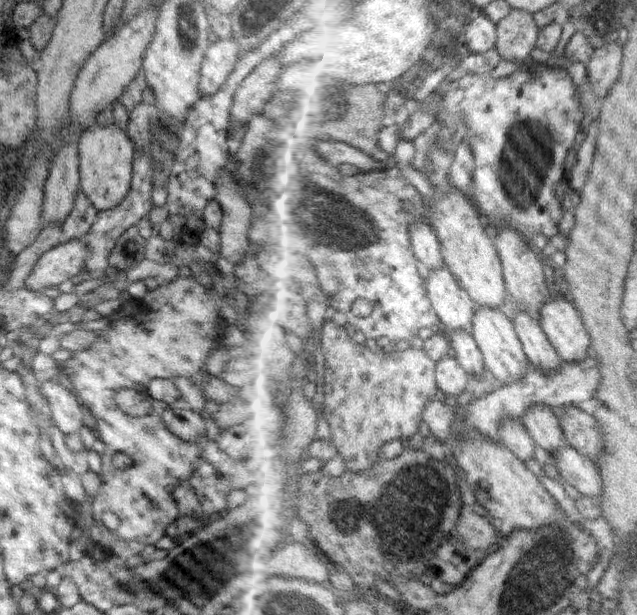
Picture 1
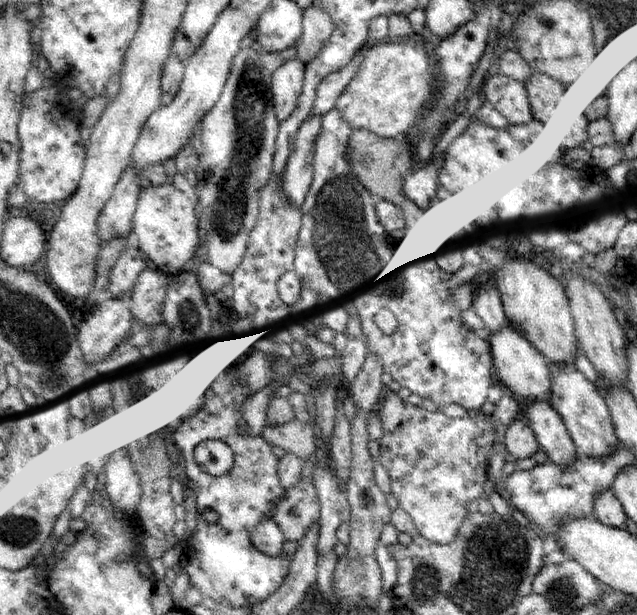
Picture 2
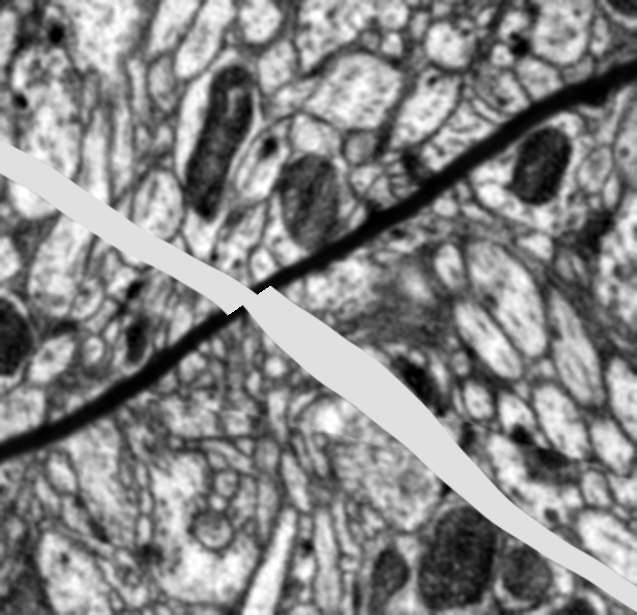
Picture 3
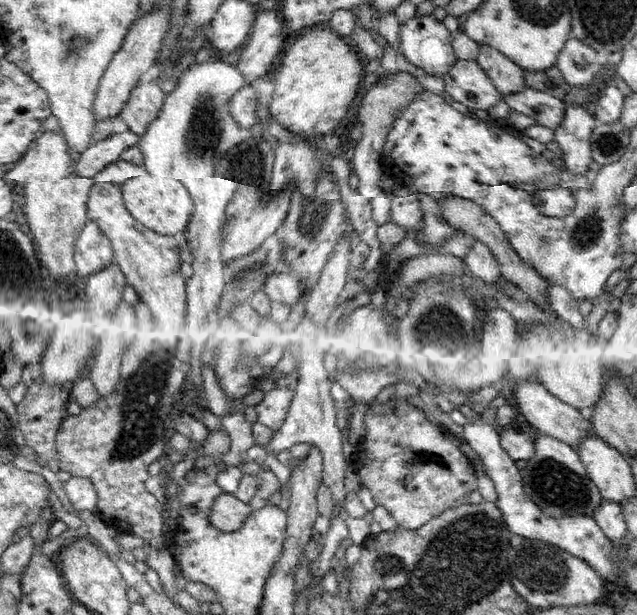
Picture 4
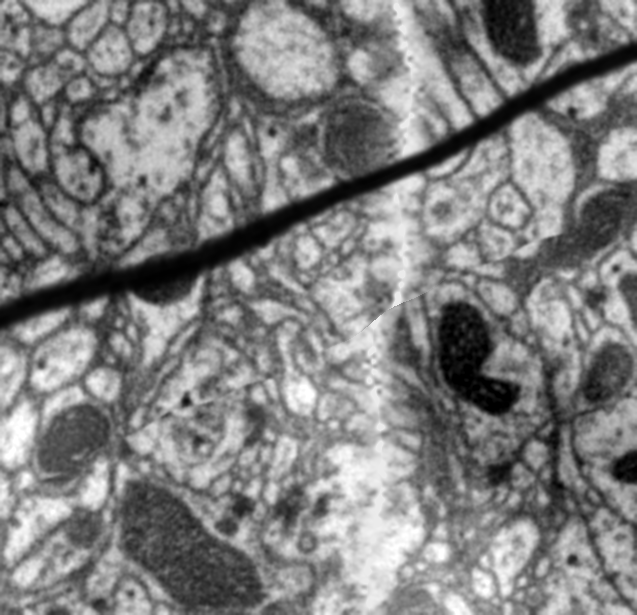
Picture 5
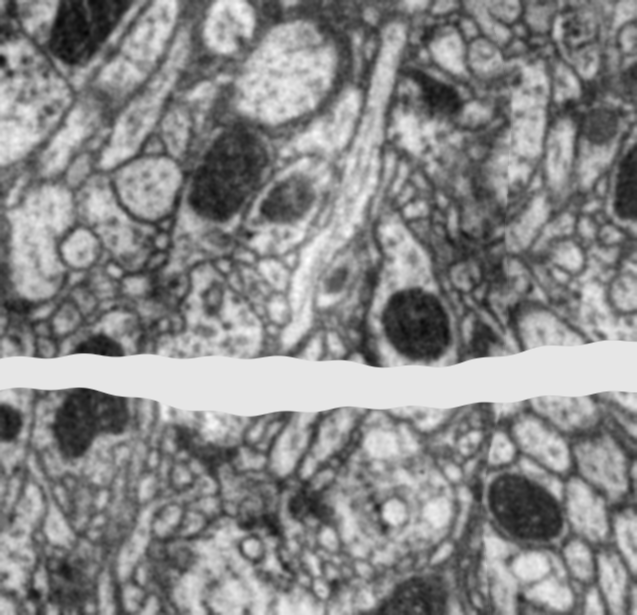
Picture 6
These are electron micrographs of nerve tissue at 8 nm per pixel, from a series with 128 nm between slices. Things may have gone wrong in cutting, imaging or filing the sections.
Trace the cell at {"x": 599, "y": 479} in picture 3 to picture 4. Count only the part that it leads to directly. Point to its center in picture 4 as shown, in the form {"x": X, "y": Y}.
{"x": 608, "y": 516}

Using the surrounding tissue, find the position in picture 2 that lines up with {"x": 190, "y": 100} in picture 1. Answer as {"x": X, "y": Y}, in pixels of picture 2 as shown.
{"x": 262, "y": 153}

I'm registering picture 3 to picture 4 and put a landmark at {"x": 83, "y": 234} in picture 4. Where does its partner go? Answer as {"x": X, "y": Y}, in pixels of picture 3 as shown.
{"x": 76, "y": 295}

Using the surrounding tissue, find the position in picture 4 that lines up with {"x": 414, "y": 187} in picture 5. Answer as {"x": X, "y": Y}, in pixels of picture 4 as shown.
{"x": 186, "y": 254}

